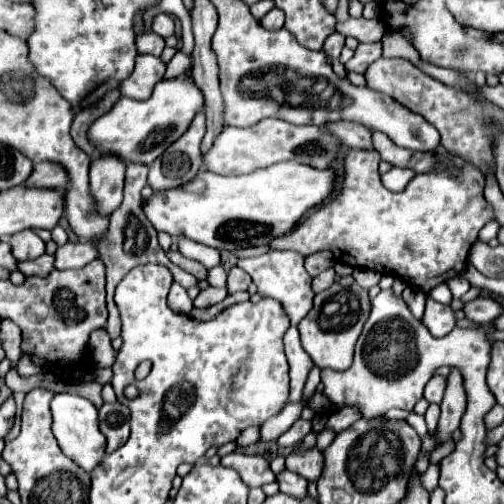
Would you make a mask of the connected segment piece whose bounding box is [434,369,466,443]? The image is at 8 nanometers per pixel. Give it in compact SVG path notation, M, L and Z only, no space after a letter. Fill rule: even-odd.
M452 369L452 373L448 375L448 391L444 393L444 401L440 403L440 407L442 407L442 415L434 439L438 443L446 443L452 439L452 433L460 427L460 419L466 411L466 393L464 393L460 371Z

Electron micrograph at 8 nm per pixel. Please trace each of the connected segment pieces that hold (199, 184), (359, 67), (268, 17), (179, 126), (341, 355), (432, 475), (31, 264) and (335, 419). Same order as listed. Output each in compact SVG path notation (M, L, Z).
M276 163L252 175L218 175L200 169L196 179L172 189L154 193L144 203L144 213L156 231L166 231L172 237L186 235L192 241L240 251L246 247L268 245L272 239L286 235L298 219L310 209L324 203L336 185L332 169L320 171L302 163Z
M360 43L354 57L346 63L346 67L362 75L370 63L380 59L380 55L382 55L382 43Z
M272 9L260 19L260 25L266 29L282 29L284 27L284 13L280 9Z
M180 75L174 79L162 79L150 99L136 101L130 97L120 97L120 101L90 127L90 141L98 145L98 151L120 155L126 163L146 163L150 165L160 157L166 147L170 147L180 135L186 133L198 111L204 109L204 95L196 87L190 75Z
M334 283L330 289L318 293L314 297L314 307L310 313L298 323L300 339L304 351L312 357L314 365L322 369L336 369L346 371L352 365L354 345L360 337L360 331L370 315L370 297L368 291L352 283L350 287L342 287L340 283Z
M430 465L428 471L420 475L420 483L428 493L432 493L438 487L438 475L440 475L440 467L438 465Z
M44 253L36 259L28 259L28 261L18 261L16 263L18 271L22 271L24 275L48 275L54 269L54 257Z
M346 407L344 411L336 411L328 417L326 427L332 429L334 433L340 433L344 429L348 429L356 419L360 419L360 415L356 415L356 411L352 411L352 407Z

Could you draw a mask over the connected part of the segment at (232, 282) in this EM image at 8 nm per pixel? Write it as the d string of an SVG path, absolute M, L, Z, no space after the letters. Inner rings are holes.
M234 267L230 273L228 273L228 291L230 293L236 293L236 291L246 291L250 287L252 279L246 271L242 271L240 267Z

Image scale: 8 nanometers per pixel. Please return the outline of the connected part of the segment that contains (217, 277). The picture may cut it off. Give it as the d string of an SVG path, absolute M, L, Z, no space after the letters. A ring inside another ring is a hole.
M222 265L208 271L208 283L212 287L226 287L226 271L222 269Z

